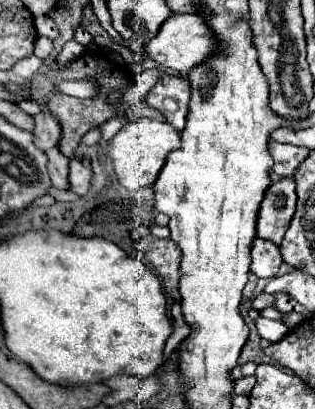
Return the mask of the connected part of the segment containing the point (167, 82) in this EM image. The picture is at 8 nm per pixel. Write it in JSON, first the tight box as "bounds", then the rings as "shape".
{"bounds":[145,76,189,130],"shape":[[[161,76],[145,98],[151,106],[157,106],[165,114],[167,122],[175,130],[183,130],[189,102],[189,80],[179,76]]]}

